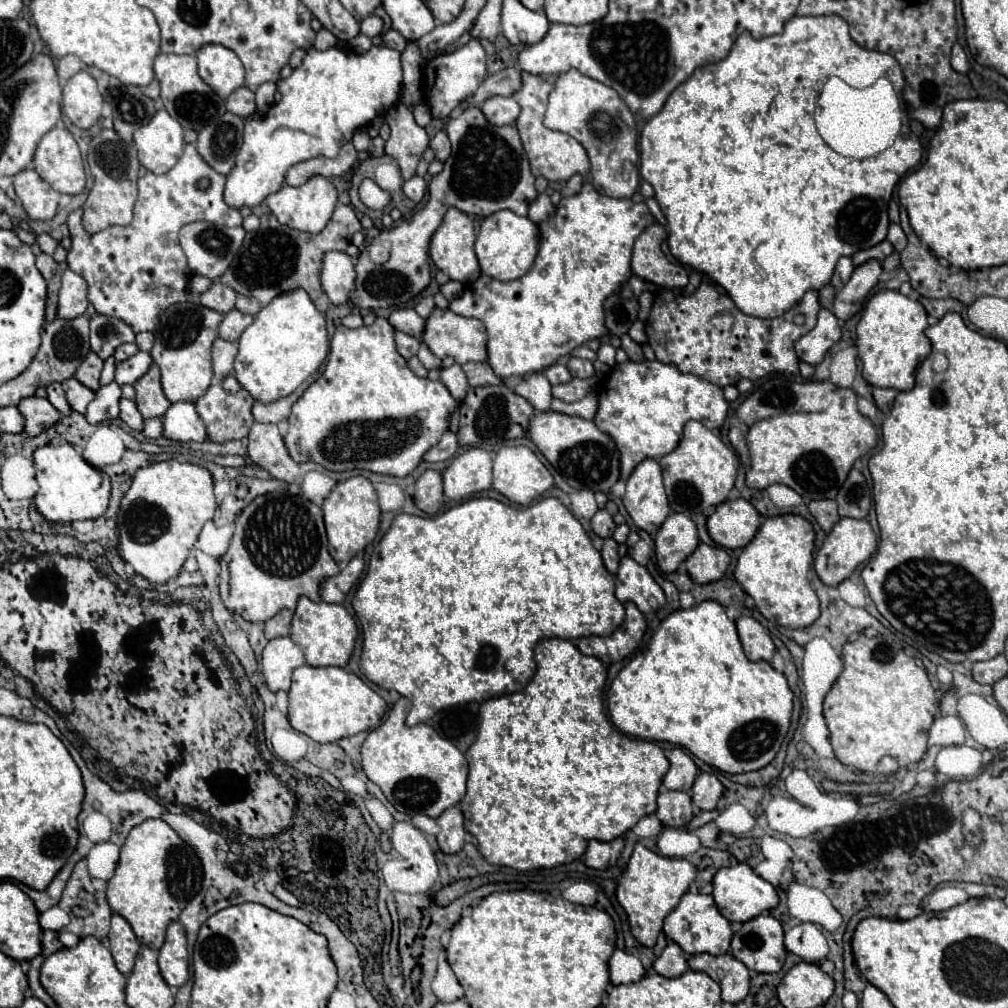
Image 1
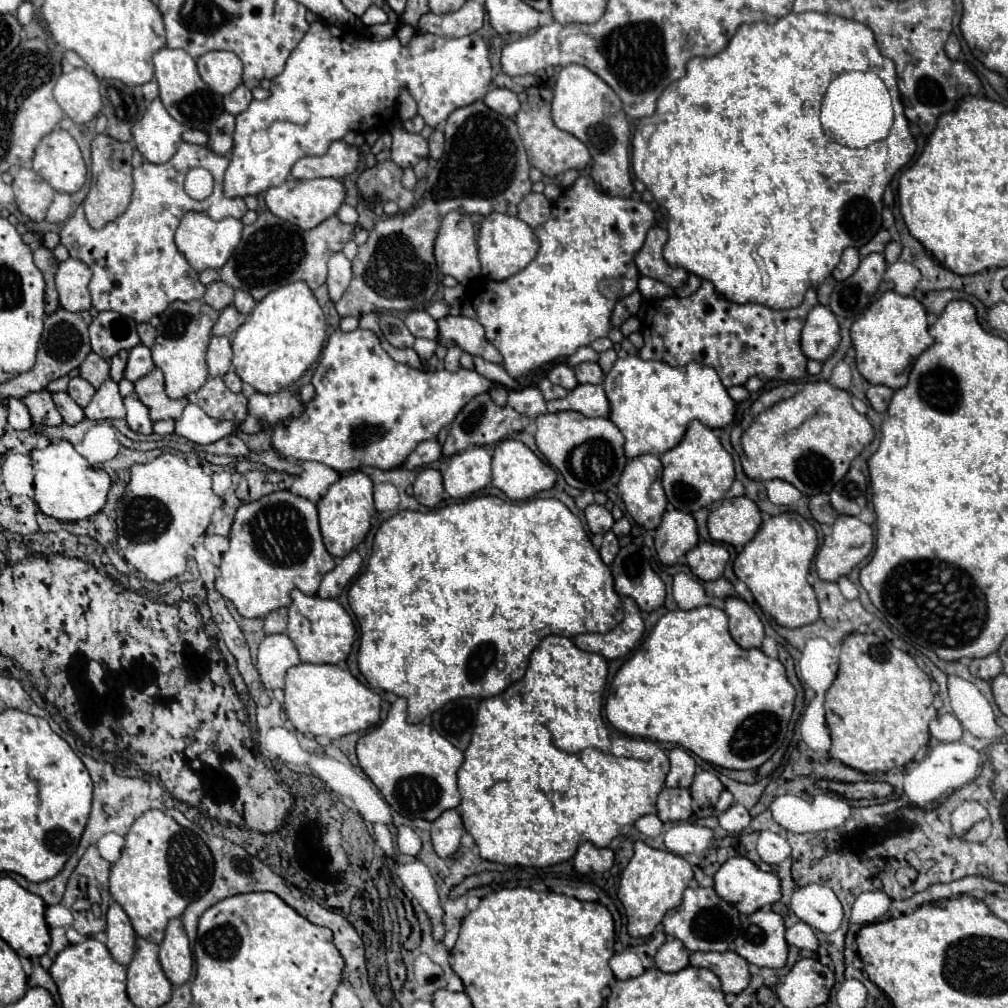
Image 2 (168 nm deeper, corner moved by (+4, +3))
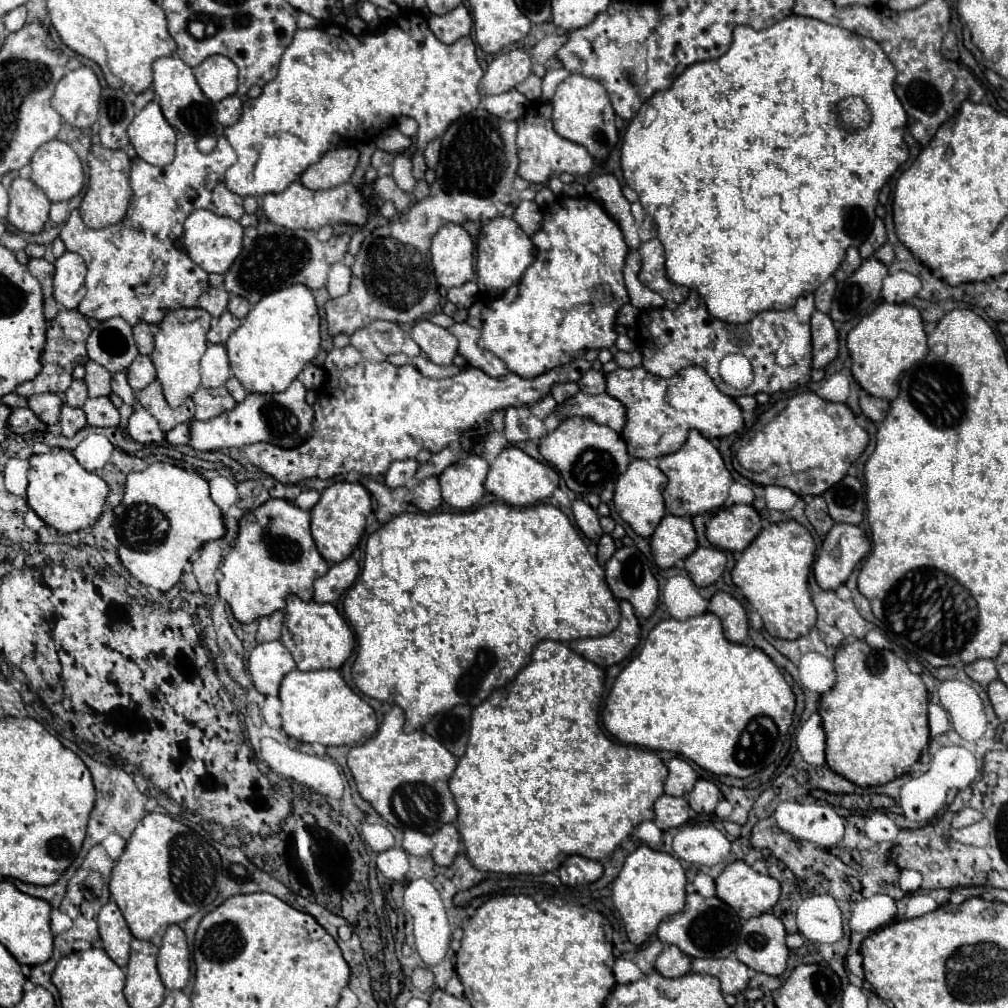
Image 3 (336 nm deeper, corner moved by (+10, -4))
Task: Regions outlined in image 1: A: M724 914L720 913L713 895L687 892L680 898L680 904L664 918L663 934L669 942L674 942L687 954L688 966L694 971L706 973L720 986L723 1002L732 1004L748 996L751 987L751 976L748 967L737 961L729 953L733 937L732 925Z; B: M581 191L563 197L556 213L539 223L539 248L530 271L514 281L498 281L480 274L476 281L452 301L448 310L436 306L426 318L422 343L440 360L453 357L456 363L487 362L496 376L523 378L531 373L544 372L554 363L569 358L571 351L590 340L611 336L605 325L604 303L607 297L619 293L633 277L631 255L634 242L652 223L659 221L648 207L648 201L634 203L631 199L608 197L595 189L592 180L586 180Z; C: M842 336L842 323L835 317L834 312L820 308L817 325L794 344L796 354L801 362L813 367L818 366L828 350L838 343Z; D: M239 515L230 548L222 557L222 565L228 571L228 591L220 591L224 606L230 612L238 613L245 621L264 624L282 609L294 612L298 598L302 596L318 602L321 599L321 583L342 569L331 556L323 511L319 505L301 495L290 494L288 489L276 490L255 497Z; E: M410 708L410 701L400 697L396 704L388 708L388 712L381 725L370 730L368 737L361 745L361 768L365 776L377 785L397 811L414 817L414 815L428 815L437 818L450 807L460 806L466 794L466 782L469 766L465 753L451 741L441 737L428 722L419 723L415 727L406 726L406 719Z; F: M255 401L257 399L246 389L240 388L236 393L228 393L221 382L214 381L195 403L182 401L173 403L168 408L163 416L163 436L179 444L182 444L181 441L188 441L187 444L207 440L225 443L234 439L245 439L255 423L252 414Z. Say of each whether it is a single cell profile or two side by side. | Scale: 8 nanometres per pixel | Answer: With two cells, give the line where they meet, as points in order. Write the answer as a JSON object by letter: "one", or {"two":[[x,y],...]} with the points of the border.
{"A":{"two":[[728,952],[716,955],[701,952],[689,956]]},"B":{"two":[[448,310],[461,316],[475,317],[483,325],[486,332],[487,361]]},"C":"one","D":"one","E":"one","F":{"two":[[195,403],[196,411],[203,420],[209,439]]}}

